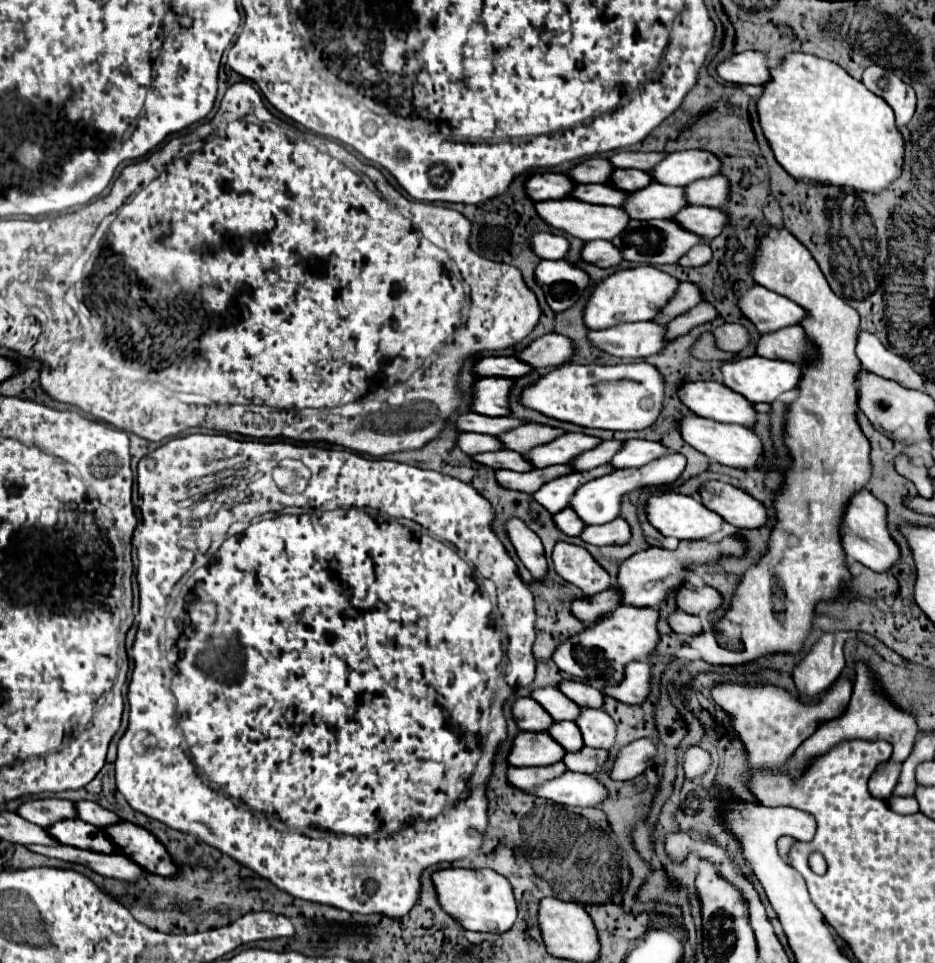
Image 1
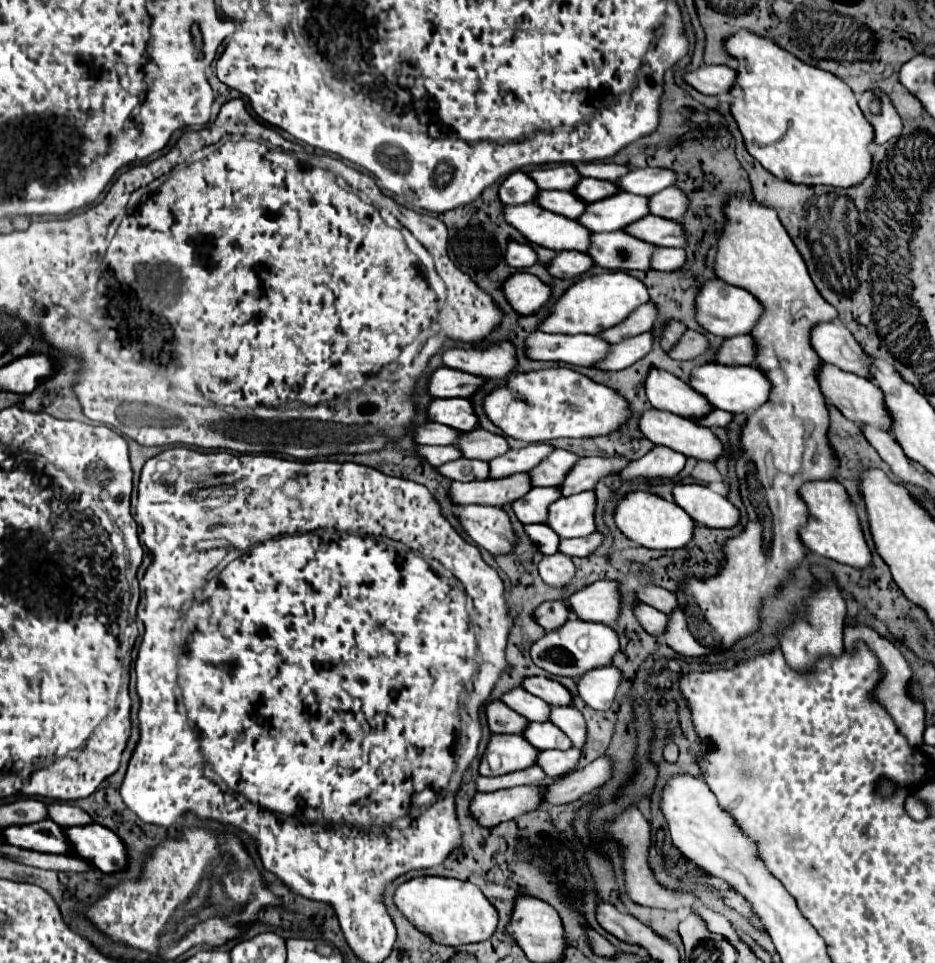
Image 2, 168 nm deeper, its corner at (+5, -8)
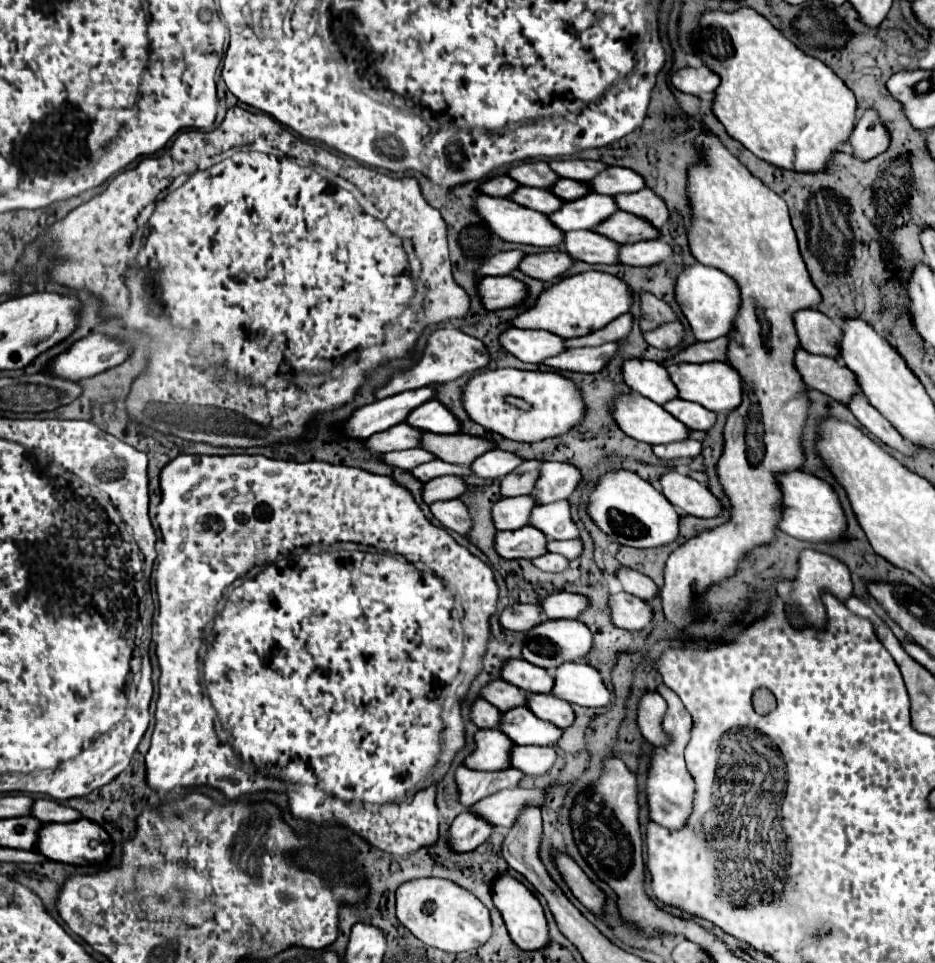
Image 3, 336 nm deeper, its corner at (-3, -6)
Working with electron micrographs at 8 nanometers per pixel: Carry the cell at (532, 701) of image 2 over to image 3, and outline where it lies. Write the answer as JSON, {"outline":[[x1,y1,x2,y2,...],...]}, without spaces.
{"outline":[[494,680,494,682,490,682,482,690,482,698,486,698,490,704,494,704,496,708,500,708,502,712,506,712,506,708,528,706,526,694,520,688,516,688,510,682,506,682,506,680]]}

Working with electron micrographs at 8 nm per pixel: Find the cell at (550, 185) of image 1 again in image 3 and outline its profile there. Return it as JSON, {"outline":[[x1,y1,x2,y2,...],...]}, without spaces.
{"outline":[[498,174,498,176,490,178,488,182,484,182,484,184,480,186,480,190,482,190,484,194,488,194,488,196,498,196,498,198,506,198,506,196,514,194,518,188,520,188,520,184,518,184,514,178,510,178,508,174]]}

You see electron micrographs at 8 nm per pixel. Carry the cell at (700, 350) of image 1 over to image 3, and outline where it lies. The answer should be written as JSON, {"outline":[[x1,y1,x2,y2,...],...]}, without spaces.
{"outline":[[642,292,640,298,642,298,640,328,642,328,644,332,648,332,648,330,652,330,652,328,658,328,658,326,662,326,662,324,666,324,666,322,678,320,676,314,674,314,674,310,670,308,670,304,666,304,664,300,654,298,654,296,648,294,648,292]]}

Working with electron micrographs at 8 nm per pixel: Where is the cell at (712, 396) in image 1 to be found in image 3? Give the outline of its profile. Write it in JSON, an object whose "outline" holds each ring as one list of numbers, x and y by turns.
{"outline":[[626,360,622,366,624,382,638,394,650,398,656,404,666,404,680,398,668,370,650,360]]}

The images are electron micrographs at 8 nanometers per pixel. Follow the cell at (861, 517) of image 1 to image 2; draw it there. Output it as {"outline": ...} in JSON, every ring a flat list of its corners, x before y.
{"outline":[[818,480,818,482,806,482,800,488,802,490,798,490,798,494,808,508,808,522,798,530,802,544,810,552,816,552,820,556,862,570,862,566,870,562,870,548,866,546,856,510,850,506,850,498,846,498,844,486,834,480]]}

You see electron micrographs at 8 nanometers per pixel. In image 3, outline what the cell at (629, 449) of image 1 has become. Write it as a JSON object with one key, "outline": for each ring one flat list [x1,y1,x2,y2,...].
{"outline":[[546,462,540,468,538,484,532,496,538,498,540,504,568,500,572,492,580,486,582,472,570,462]]}

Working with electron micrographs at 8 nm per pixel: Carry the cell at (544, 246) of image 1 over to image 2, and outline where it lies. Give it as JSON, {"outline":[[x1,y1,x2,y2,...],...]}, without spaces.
{"outline":[[512,242,508,246,504,260,512,268,528,268,528,266,534,266,538,262,536,252,528,244,516,244,516,242]]}

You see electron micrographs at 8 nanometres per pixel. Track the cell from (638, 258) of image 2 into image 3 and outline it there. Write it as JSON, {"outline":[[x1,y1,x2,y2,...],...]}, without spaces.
{"outline":[[592,230,568,232,564,244,564,250,572,254,574,260,582,260,588,264,616,264,618,248,622,248,622,244,606,240,606,236,598,236,598,232]]}

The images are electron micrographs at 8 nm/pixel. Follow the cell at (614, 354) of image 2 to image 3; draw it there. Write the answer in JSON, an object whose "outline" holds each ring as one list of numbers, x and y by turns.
{"outline":[[610,342,596,348,570,348,550,360,544,360,546,366,556,370,572,370,572,372,600,372,616,354,620,344]]}

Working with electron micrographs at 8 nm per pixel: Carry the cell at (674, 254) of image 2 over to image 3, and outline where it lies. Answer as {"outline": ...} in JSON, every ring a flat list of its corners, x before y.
{"outline":[[648,240,624,244,620,250,620,264,630,266,654,266,658,262,668,260,674,254,672,246,664,240]]}

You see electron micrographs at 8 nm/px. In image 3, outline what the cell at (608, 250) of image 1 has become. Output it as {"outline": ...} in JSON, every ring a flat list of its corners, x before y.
{"outline":[[560,250,560,252,542,252,542,254,528,254,520,262,520,270,538,280,554,280,564,276,574,264,574,258]]}

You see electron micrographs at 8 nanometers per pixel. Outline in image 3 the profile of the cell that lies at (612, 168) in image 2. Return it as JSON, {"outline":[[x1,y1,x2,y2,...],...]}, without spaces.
{"outline":[[552,160,548,164,560,178,572,178,580,182,588,182,598,176,602,168,610,168,608,164,596,160]]}

